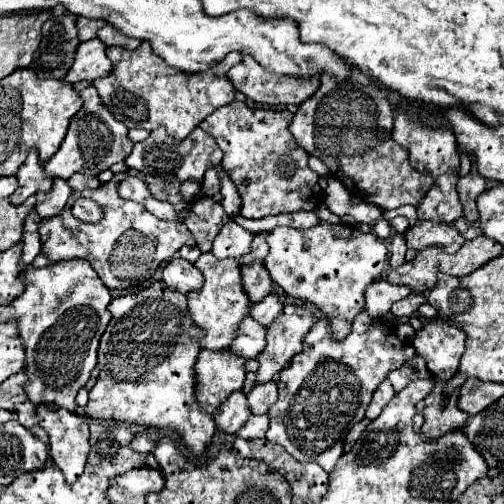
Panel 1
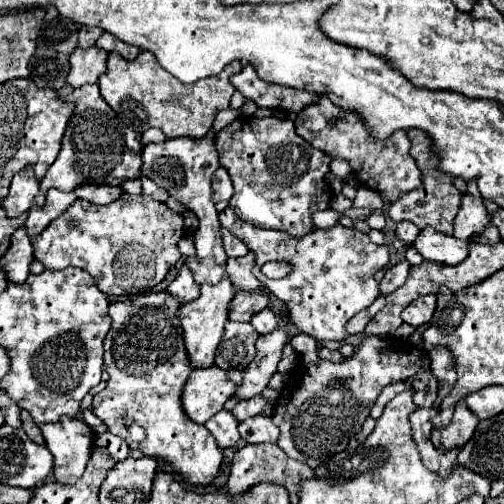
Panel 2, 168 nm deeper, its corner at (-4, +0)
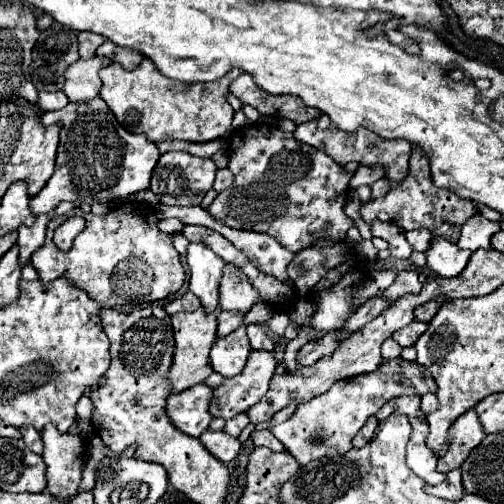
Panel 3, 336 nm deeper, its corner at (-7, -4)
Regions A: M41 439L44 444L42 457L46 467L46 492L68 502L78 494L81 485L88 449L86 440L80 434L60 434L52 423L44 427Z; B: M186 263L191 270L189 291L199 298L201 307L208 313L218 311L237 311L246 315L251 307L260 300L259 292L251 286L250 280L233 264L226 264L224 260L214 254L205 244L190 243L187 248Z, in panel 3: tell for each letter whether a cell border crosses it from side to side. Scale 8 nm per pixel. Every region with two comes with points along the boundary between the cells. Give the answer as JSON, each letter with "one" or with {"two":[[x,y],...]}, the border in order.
{"A":"one","B":{"two":[[225,263],[218,281],[217,306],[219,309]]}}

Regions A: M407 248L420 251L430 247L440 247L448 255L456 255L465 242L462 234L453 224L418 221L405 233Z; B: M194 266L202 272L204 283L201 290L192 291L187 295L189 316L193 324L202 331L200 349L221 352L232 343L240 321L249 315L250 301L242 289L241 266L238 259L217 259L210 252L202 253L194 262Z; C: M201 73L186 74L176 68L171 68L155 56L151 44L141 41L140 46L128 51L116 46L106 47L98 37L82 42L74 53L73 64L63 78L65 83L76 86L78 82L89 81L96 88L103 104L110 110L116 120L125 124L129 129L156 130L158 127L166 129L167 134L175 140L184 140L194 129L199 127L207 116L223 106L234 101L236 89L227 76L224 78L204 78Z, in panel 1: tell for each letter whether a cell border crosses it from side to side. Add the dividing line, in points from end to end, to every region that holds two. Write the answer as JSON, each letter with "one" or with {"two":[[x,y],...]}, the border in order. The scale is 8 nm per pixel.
{"A":"one","B":"one","C":{"two":[[107,47],[105,53],[111,62],[111,69],[107,75],[98,77],[92,83]]}}

